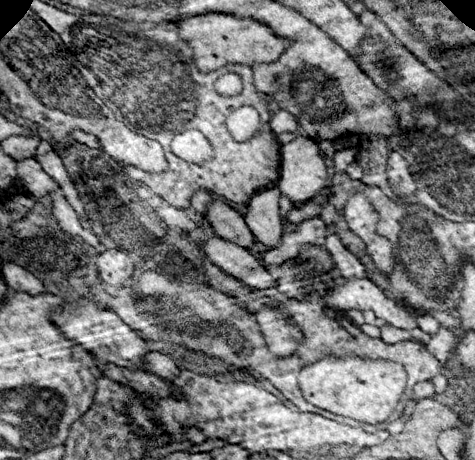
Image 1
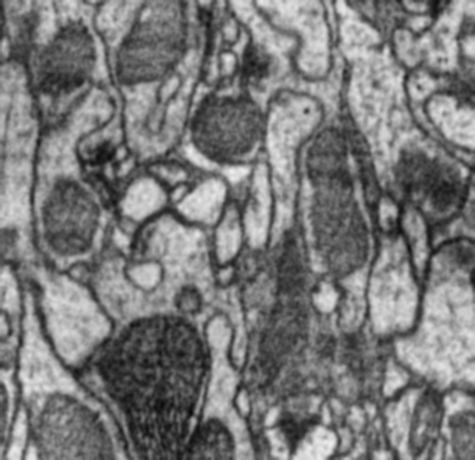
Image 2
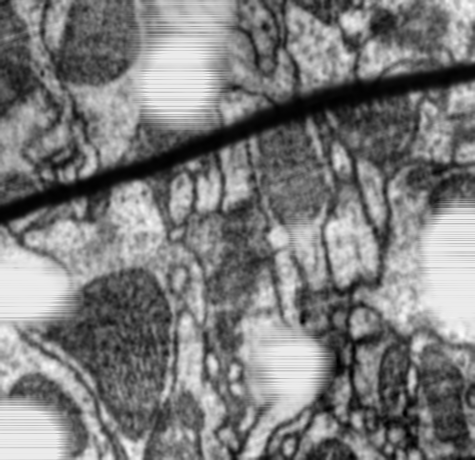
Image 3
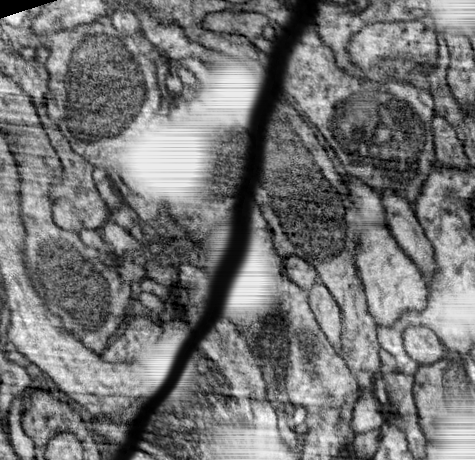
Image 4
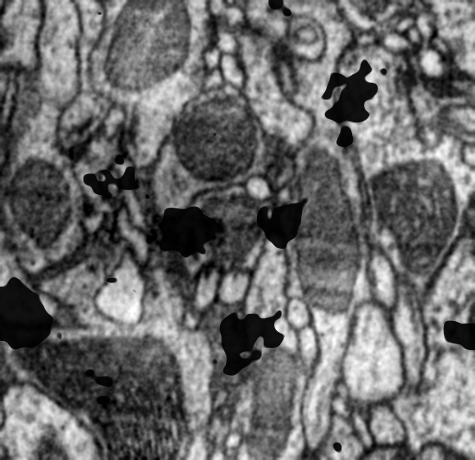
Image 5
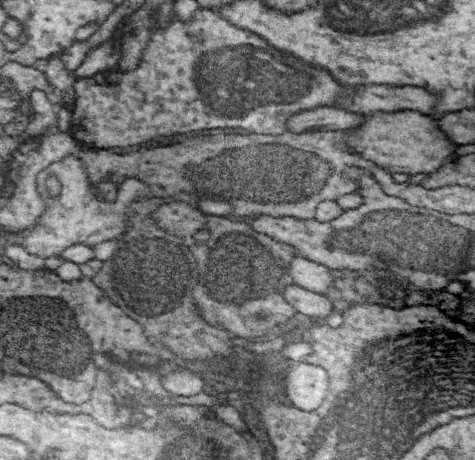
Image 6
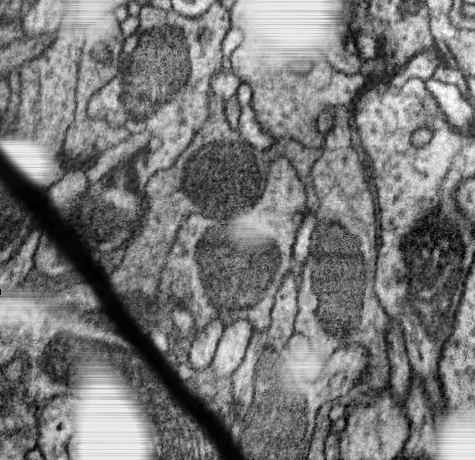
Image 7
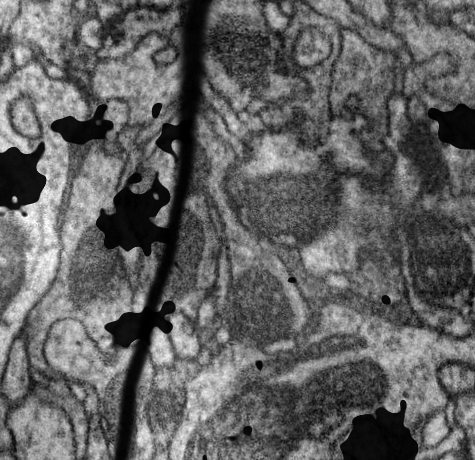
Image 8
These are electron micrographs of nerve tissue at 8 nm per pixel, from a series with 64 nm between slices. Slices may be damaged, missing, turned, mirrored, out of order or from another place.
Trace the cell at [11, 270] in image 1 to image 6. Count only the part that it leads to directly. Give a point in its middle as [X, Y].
[463, 127]

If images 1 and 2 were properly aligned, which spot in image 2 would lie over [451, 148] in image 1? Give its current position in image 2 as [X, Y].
[43, 84]

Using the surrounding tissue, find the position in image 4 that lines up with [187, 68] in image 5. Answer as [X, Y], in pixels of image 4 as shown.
[153, 100]

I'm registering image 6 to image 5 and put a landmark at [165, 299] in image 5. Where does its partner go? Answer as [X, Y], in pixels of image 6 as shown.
[305, 340]

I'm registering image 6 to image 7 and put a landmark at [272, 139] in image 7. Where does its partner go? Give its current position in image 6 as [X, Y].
[119, 224]

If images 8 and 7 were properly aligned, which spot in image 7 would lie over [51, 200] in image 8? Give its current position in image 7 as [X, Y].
[393, 212]

